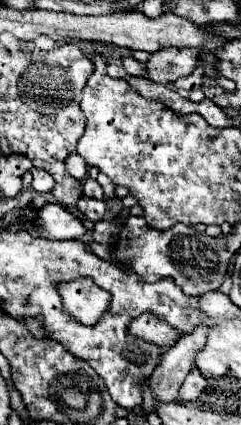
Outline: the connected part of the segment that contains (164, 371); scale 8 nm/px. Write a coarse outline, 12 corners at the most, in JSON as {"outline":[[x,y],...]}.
{"outline":[[207,325],[183,337],[151,373],[157,399],[177,399],[207,343]]}

